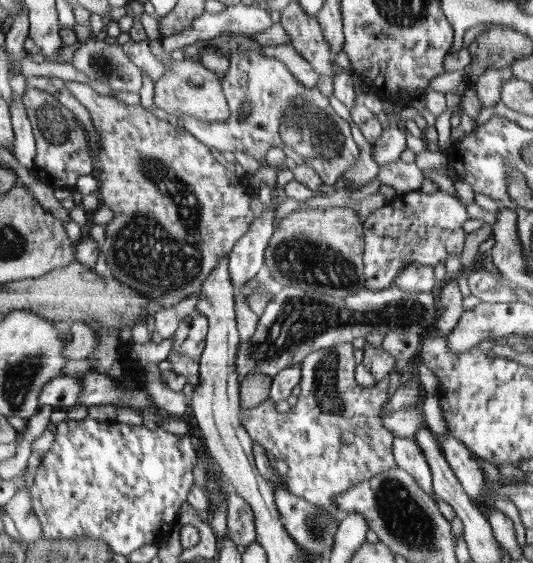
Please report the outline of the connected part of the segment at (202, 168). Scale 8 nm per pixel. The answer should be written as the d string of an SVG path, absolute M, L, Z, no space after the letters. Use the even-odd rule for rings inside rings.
M65 82L66 89L90 113L99 134L98 180L100 206L114 211L114 219L106 224L106 238L100 244L100 255L106 259L108 273L121 283L130 285L140 294L146 292L160 306L176 304L198 292L208 276L219 266L223 256L229 256L238 240L253 224L250 196L240 184L240 178L226 170L183 124L173 128L168 121L158 119L142 105L128 105L111 96L96 93L88 84Z

